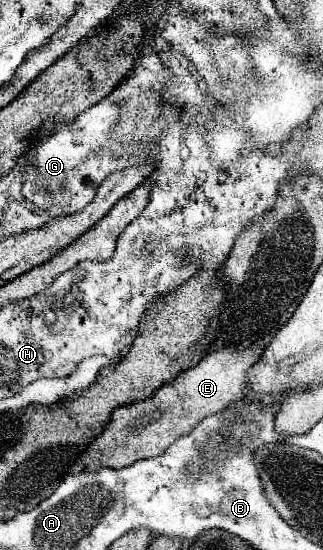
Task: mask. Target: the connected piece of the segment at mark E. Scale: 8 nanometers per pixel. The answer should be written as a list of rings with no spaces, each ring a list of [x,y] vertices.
[[[257,342],[247,348],[219,348],[203,362],[199,362],[199,366],[183,372],[181,376],[177,376],[177,380],[161,386],[155,396],[115,410],[107,428],[89,444],[89,448],[79,456],[79,460],[89,472],[95,472],[101,466],[125,468],[137,460],[163,454],[175,440],[189,434],[203,418],[219,414],[235,402],[245,400],[249,368],[259,362],[261,356],[263,346],[259,346]]]

